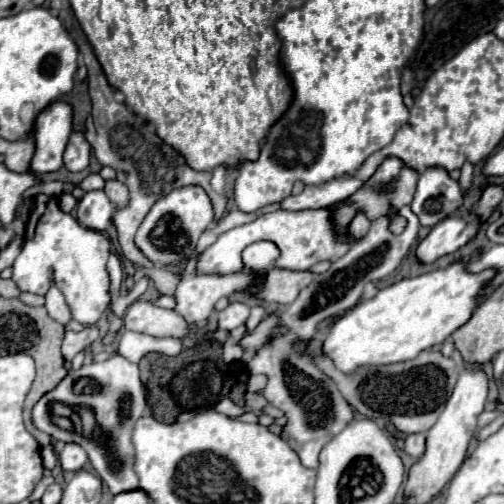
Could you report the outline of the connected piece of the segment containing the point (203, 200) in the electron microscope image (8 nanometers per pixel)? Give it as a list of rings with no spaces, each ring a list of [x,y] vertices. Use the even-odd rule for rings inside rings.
[[[195,185],[181,187],[181,189],[175,189],[169,195],[161,197],[151,207],[151,211],[147,213],[147,217],[143,219],[143,223],[137,229],[135,245],[141,249],[141,253],[151,263],[157,263],[161,267],[173,267],[173,265],[181,263],[183,259],[193,257],[197,241],[199,241],[201,233],[209,227],[211,221],[213,221],[213,207],[211,207],[207,193]]]

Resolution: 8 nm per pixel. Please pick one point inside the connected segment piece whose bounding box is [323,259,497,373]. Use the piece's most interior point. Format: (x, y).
(402, 320)

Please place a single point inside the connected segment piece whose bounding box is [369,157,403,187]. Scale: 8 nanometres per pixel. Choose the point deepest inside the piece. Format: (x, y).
(391, 167)

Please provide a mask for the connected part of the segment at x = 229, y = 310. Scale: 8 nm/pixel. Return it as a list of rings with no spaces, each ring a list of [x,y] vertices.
[[[229,303],[223,311],[219,311],[217,321],[219,321],[219,329],[227,329],[233,331],[235,327],[243,325],[249,317],[249,307],[245,303]]]

